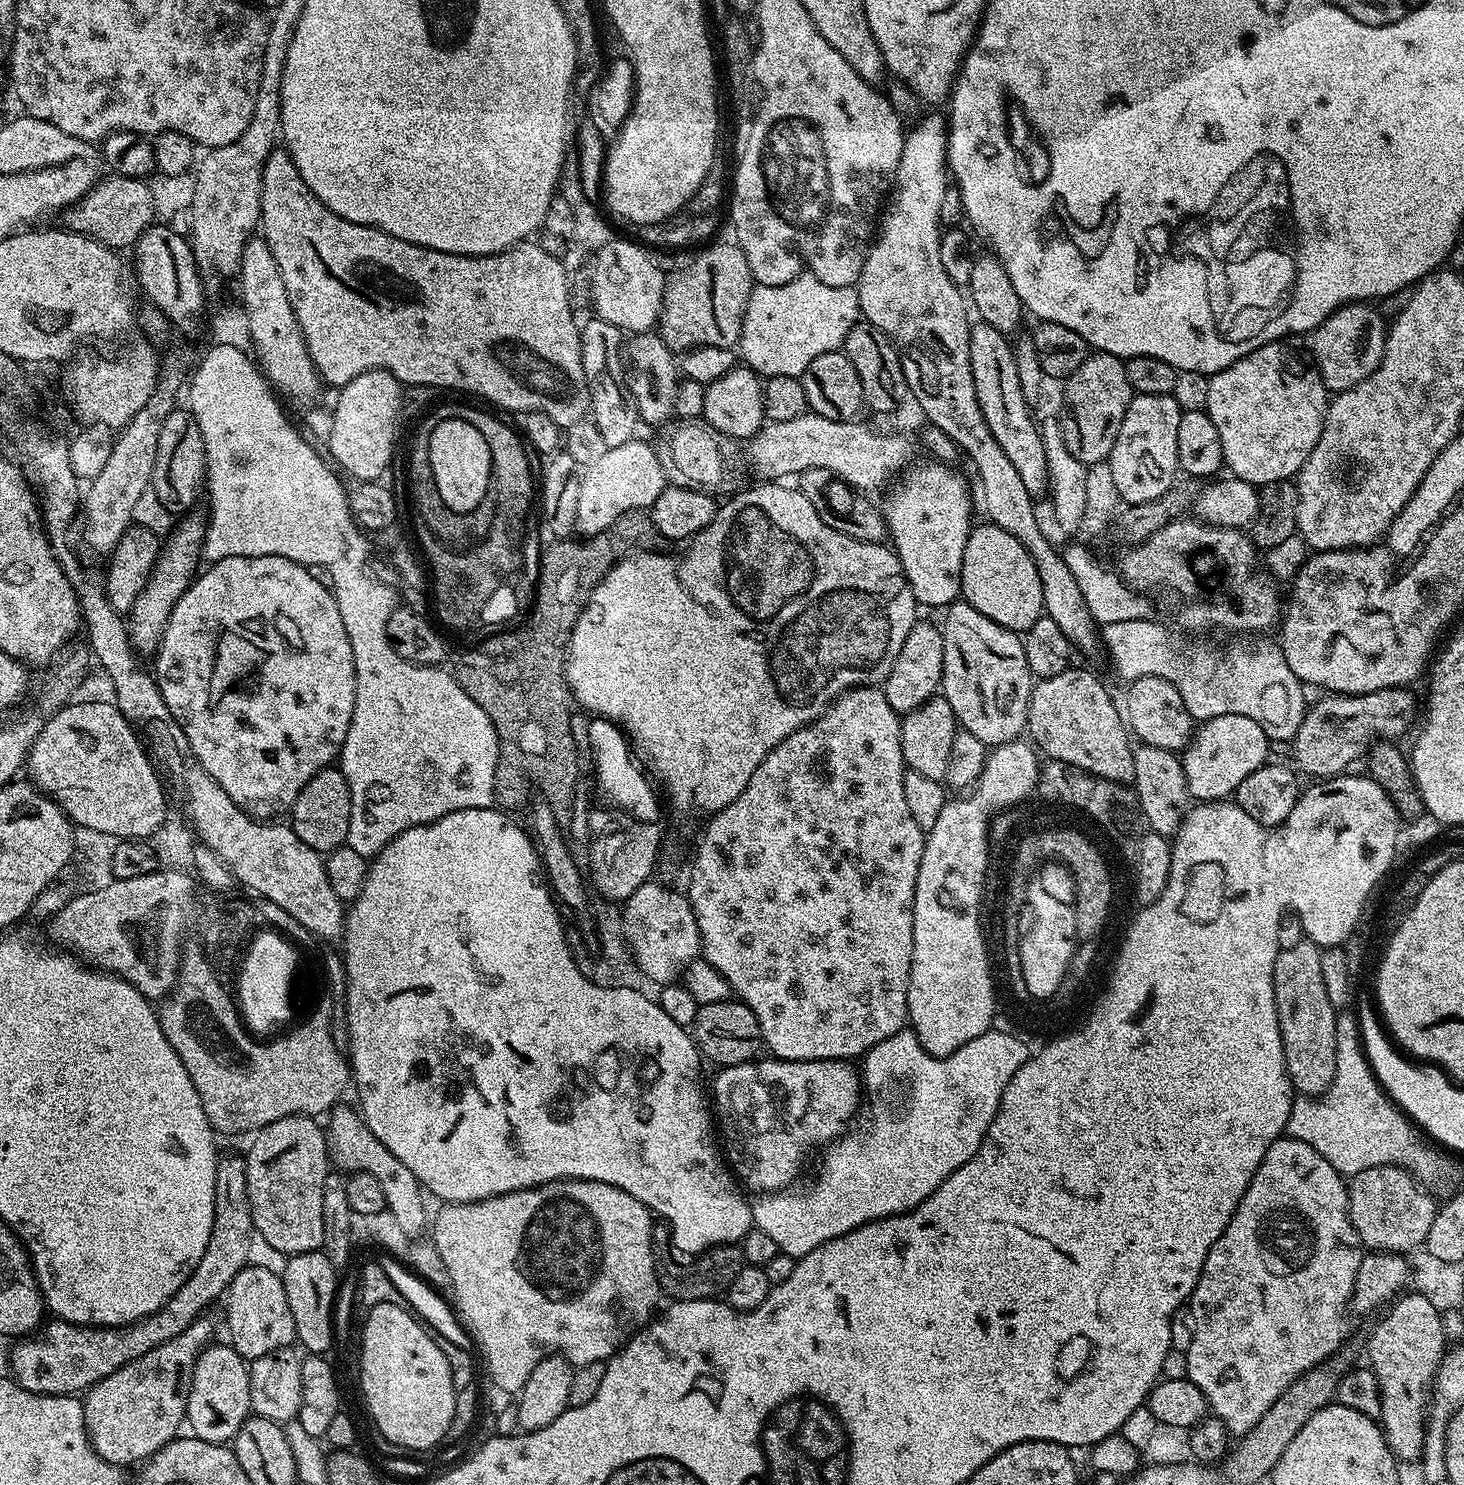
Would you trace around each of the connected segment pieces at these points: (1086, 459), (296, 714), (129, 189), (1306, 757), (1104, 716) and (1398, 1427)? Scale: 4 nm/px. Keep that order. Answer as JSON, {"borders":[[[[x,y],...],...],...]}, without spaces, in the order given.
{"borders":[[[[1093,351],[1063,381],[1064,404],[1072,417],[1063,421],[1065,433],[1076,435],[1072,453],[1083,464],[1103,465],[1107,461],[1110,450],[1114,450],[1114,438],[1118,438],[1118,430],[1122,427],[1122,418],[1126,418],[1126,406],[1130,406],[1134,395],[1130,382],[1126,378],[1124,360],[1109,352]]],[[[235,556],[209,563],[207,567],[193,579],[192,585],[185,590],[182,598],[178,598],[166,622],[160,646],[154,653],[156,685],[166,706],[170,706],[170,714],[174,714],[178,726],[182,726],[206,774],[210,774],[210,778],[214,778],[214,782],[218,782],[218,786],[222,786],[222,790],[226,790],[232,801],[241,805],[249,816],[276,818],[279,817],[276,816],[279,812],[287,813],[291,809],[302,786],[306,786],[306,782],[310,782],[314,774],[329,767],[340,755],[340,748],[346,742],[346,734],[350,730],[354,714],[356,697],[354,650],[350,646],[350,638],[346,638],[346,626],[342,626],[342,614],[338,610],[331,587],[325,581],[323,584],[315,576],[317,573],[305,565],[281,556]]],[[[108,174],[97,179],[96,185],[78,203],[71,205],[63,216],[63,227],[69,232],[80,232],[108,248],[131,249],[136,239],[153,223],[151,190],[139,176]]],[[[1411,687],[1383,688],[1377,692],[1367,692],[1361,696],[1341,696],[1339,694],[1324,694],[1316,705],[1309,707],[1304,713],[1304,721],[1298,726],[1295,736],[1290,741],[1292,747],[1292,760],[1295,771],[1305,772],[1312,778],[1331,778],[1347,773],[1348,768],[1356,759],[1363,757],[1368,749],[1377,742],[1396,742],[1399,736],[1413,731],[1418,720],[1418,700],[1412,693]]],[[[1069,666],[1062,674],[1033,683],[1028,703],[1027,735],[1032,735],[1031,743],[1051,760],[1056,756],[1072,760],[1098,780],[1131,781],[1134,748],[1128,745],[1130,736],[1121,709],[1116,709],[1111,694],[1094,673],[1076,667]]],[[[1412,1290],[1401,1295],[1384,1314],[1368,1340],[1367,1360],[1382,1390],[1379,1423],[1397,1461],[1416,1462],[1424,1445],[1430,1389],[1446,1351],[1441,1313],[1430,1306],[1430,1301],[1422,1293]]]]}

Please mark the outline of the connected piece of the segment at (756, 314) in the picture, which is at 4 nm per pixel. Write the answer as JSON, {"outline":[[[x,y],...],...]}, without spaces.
{"outline":[[[801,274],[778,286],[756,284],[746,306],[738,356],[761,377],[799,376],[818,354],[843,349],[848,331],[861,319],[855,287],[826,286],[811,274]]]}

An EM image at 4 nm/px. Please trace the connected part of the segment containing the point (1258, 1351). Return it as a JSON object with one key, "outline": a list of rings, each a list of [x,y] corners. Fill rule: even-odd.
{"outline":[[[1291,1138],[1276,1140],[1266,1150],[1266,1158],[1258,1166],[1250,1186],[1246,1186],[1246,1194],[1242,1194],[1242,1202],[1238,1202],[1238,1210],[1234,1210],[1234,1218],[1226,1226],[1222,1238],[1214,1242],[1210,1254],[1206,1254],[1206,1262],[1202,1266],[1202,1274],[1196,1283],[1190,1297],[1190,1309],[1192,1308],[1192,1341],[1186,1346],[1188,1358],[1187,1379],[1202,1390],[1202,1394],[1208,1399],[1211,1415],[1228,1427],[1233,1437],[1241,1438],[1257,1424],[1278,1402],[1278,1394],[1286,1390],[1295,1380],[1316,1368],[1319,1364],[1331,1361],[1332,1357],[1341,1351],[1340,1347],[1348,1340],[1348,1320],[1344,1317],[1344,1311],[1349,1311],[1352,1303],[1352,1291],[1354,1290],[1354,1278],[1358,1278],[1358,1266],[1366,1254],[1366,1249],[1358,1238],[1358,1230],[1350,1222],[1348,1213],[1348,1184],[1345,1177],[1340,1175],[1314,1146],[1306,1146],[1306,1142],[1298,1142]]]}

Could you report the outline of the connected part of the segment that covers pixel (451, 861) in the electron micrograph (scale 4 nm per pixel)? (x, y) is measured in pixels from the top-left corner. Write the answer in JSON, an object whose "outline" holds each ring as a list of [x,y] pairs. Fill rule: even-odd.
{"outline":[[[496,806],[491,808],[463,808],[457,812],[446,814],[429,824],[419,824],[413,828],[408,828],[390,841],[369,863],[368,876],[364,879],[364,888],[357,900],[351,901],[350,907],[347,909],[342,937],[342,945],[344,944],[342,957],[348,982],[349,1036],[347,1047],[350,1051],[352,1050],[352,1056],[350,1052],[350,1076],[354,1081],[354,1088],[356,1084],[357,1094],[360,1095],[358,1108],[363,1115],[365,1124],[374,1134],[374,1138],[378,1138],[378,1142],[382,1142],[382,1146],[386,1146],[386,1150],[390,1150],[390,1154],[394,1154],[394,1158],[398,1158],[398,1162],[402,1162],[402,1166],[406,1166],[406,1170],[410,1170],[410,1174],[414,1174],[414,1178],[420,1183],[421,1189],[427,1190],[429,1193],[432,1191],[438,1199],[444,1200],[440,1202],[469,1204],[518,1190],[539,1188],[541,1184],[553,1184],[555,1180],[593,1180],[610,1186],[618,1186],[618,1190],[626,1190],[626,1194],[638,1198],[638,1202],[645,1204],[649,1212],[655,1214],[659,1219],[661,1216],[662,1219],[669,1220],[672,1223],[673,1230],[676,1231],[677,1246],[684,1252],[692,1252],[688,1254],[699,1254],[721,1244],[736,1244],[743,1241],[745,1234],[754,1227],[752,1205],[749,1197],[746,1198],[740,1193],[741,1185],[734,1179],[733,1173],[728,1170],[724,1172],[723,1166],[716,1164],[716,1146],[718,1150],[718,1144],[717,1141],[715,1144],[714,1141],[708,1140],[710,1100],[706,1095],[705,1081],[704,1084],[700,1081],[702,1053],[697,1048],[695,1039],[690,1035],[689,1029],[678,1026],[678,1022],[672,1021],[666,1015],[666,1010],[662,1010],[662,1006],[653,997],[651,1000],[650,997],[643,996],[636,988],[603,988],[602,985],[595,984],[590,977],[584,976],[585,969],[576,963],[576,957],[572,954],[572,947],[568,944],[566,927],[564,928],[563,922],[560,921],[559,910],[561,911],[561,909],[558,907],[557,901],[550,898],[549,885],[542,882],[542,865],[536,845],[531,835],[521,825],[520,829],[512,819],[513,817],[509,813]]]}

